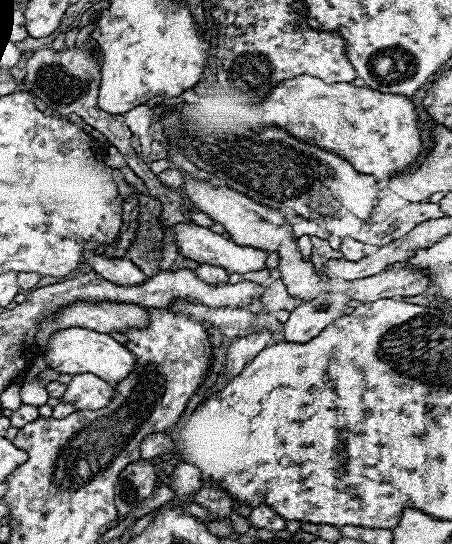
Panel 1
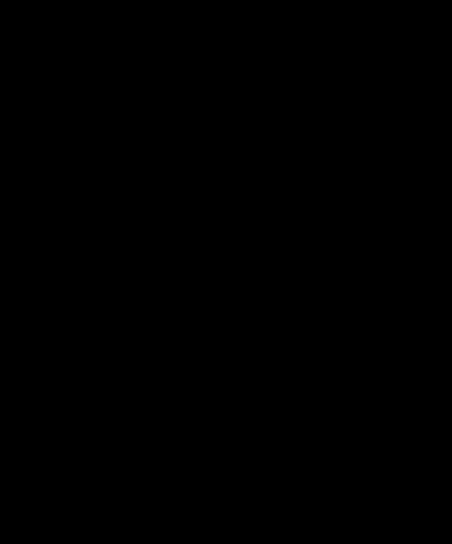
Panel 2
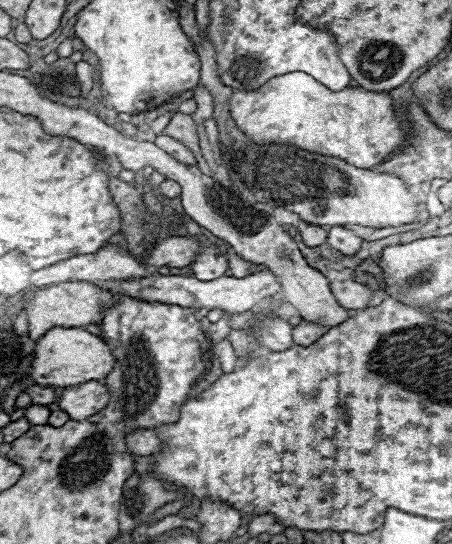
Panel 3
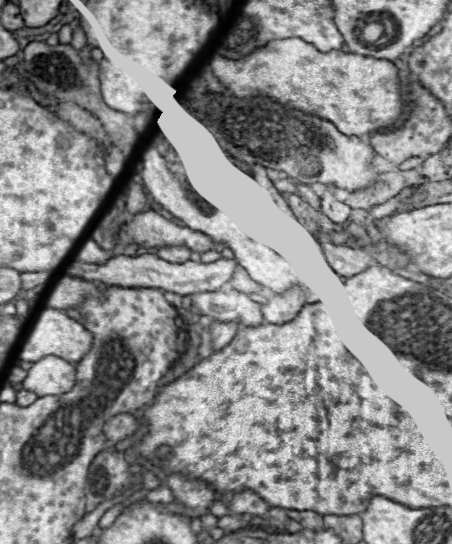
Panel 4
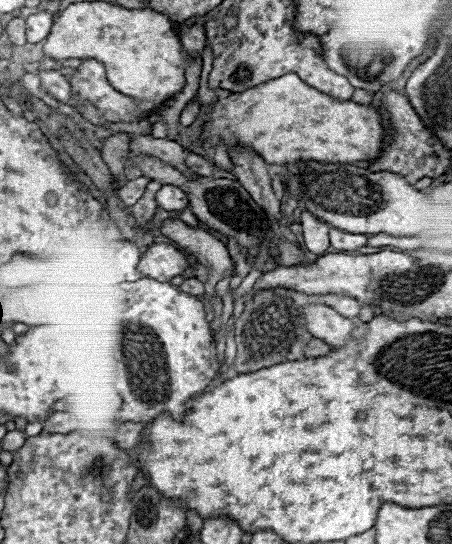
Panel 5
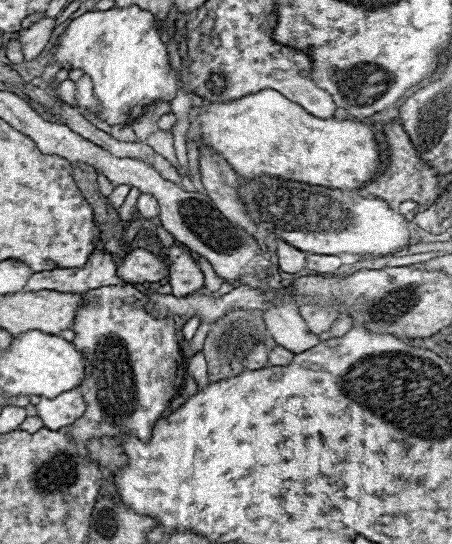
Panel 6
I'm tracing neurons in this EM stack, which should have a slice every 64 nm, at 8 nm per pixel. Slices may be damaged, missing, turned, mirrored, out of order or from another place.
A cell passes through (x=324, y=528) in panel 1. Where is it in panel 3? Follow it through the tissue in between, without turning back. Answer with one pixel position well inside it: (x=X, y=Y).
(x=332, y=542)

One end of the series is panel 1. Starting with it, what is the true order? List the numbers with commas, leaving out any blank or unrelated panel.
1, 4, 3, 6, 5

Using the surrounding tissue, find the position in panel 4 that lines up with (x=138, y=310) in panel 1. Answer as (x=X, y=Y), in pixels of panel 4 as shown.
(x=101, y=291)

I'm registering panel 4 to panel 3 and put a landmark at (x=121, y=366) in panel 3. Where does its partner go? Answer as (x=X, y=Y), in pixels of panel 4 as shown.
(x=92, y=346)

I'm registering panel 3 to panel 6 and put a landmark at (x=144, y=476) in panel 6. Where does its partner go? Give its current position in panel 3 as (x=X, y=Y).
(x=170, y=454)

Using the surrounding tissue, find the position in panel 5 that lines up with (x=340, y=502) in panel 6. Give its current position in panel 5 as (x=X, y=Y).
(x=371, y=474)

